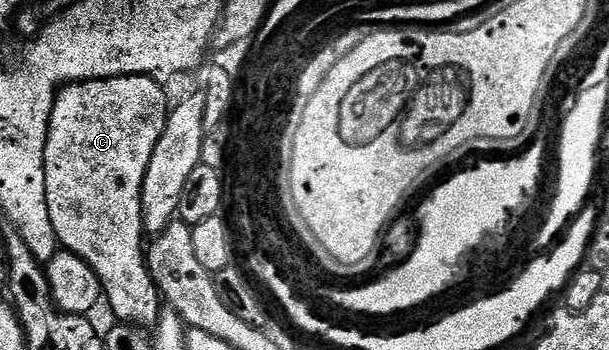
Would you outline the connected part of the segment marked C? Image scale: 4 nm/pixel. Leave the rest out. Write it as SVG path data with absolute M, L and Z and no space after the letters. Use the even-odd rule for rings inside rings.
M127 74L126 76L122 76L121 78L95 78L94 80L90 80L89 82L69 82L67 86L61 86L57 95L56 95L56 103L54 104L54 108L52 109L52 115L50 116L50 120L48 121L48 143L46 144L46 152L44 153L44 167L46 168L46 208L50 208L50 224L54 224L54 232L56 233L57 243L63 249L68 250L72 254L78 255L82 260L86 260L86 264L90 264L90 268L94 268L94 272L98 276L98 280L100 281L100 289L102 291L103 297L106 299L106 306L108 302L108 306L112 309L112 314L116 317L116 320L119 320L124 324L131 324L133 326L142 326L145 328L155 327L156 322L159 320L160 312L162 309L162 299L160 296L160 289L156 287L154 284L154 280L152 279L152 274L148 270L148 260L146 257L146 231L144 228L144 205L142 204L142 200L140 197L142 196L142 184L144 183L144 177L146 176L146 172L148 171L148 165L150 164L150 156L154 156L154 148L158 148L158 140L162 140L162 132L166 128L166 124L168 123L168 112L170 109L170 101L168 102L168 98L164 95L164 90L159 81L155 78L149 78L147 74Z

